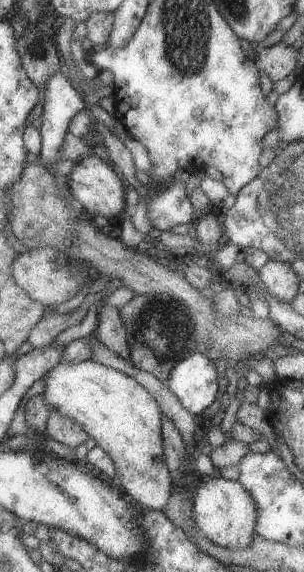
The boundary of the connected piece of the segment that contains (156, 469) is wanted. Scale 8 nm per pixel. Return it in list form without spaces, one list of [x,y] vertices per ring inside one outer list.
[[[93,359],[79,363],[61,362],[48,371],[45,379],[44,402],[51,411],[58,411],[74,419],[85,433],[96,441],[114,461],[118,473],[118,485],[145,509],[161,510],[167,505],[174,485],[166,464],[162,436],[161,408],[155,398],[132,377],[104,366]]]

